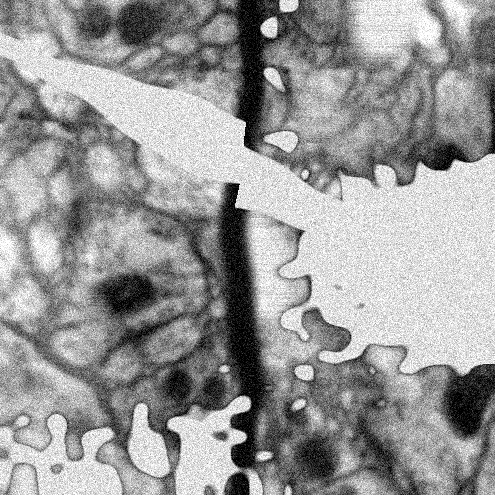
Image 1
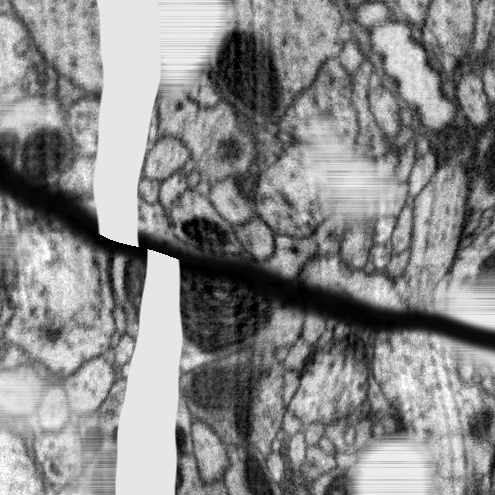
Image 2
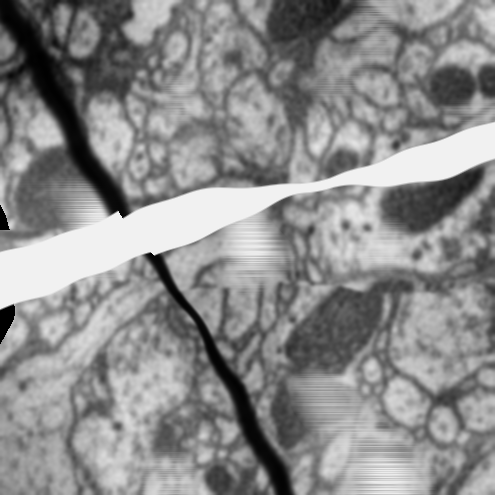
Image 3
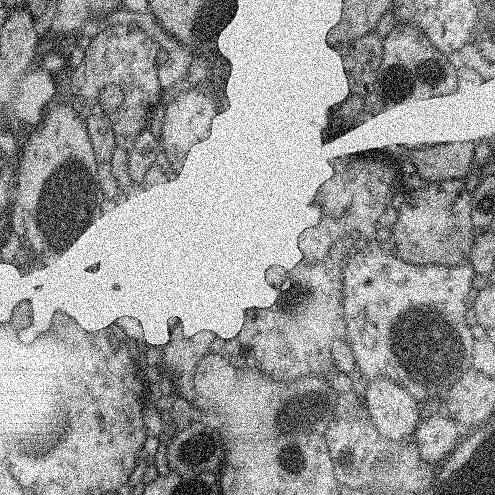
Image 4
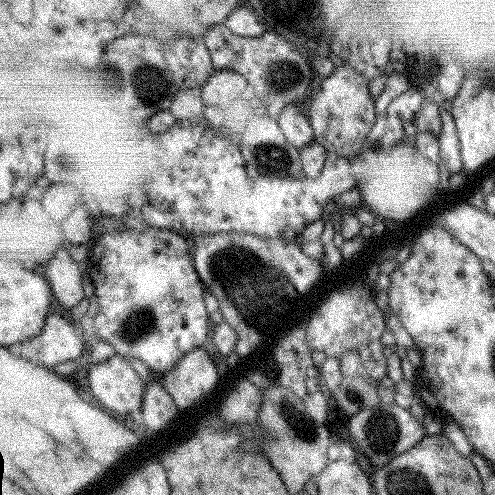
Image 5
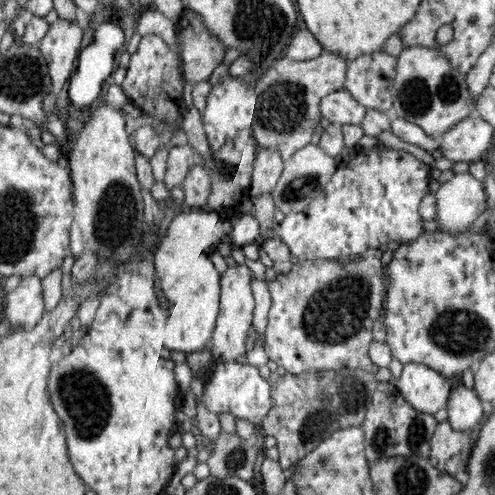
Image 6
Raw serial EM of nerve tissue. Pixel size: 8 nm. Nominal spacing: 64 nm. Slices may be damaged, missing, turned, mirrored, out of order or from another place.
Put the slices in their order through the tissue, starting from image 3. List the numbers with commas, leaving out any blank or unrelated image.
3, 2, 5, 1, 6, 4

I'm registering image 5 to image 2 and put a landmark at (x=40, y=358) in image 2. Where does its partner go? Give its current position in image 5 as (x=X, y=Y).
(x=135, y=349)

